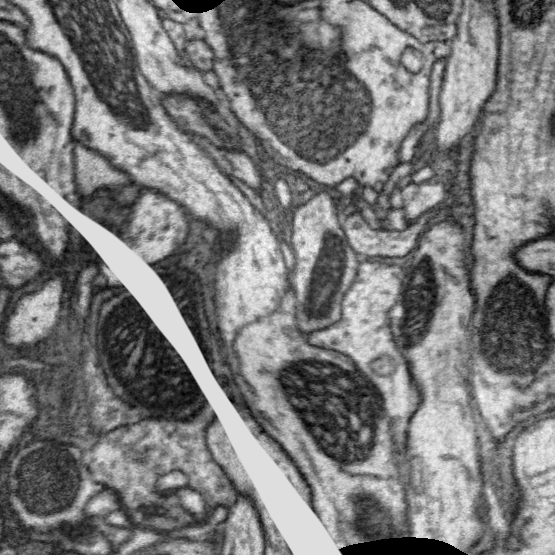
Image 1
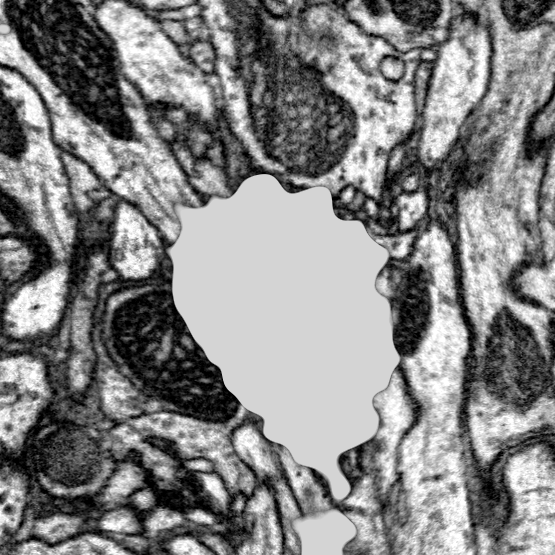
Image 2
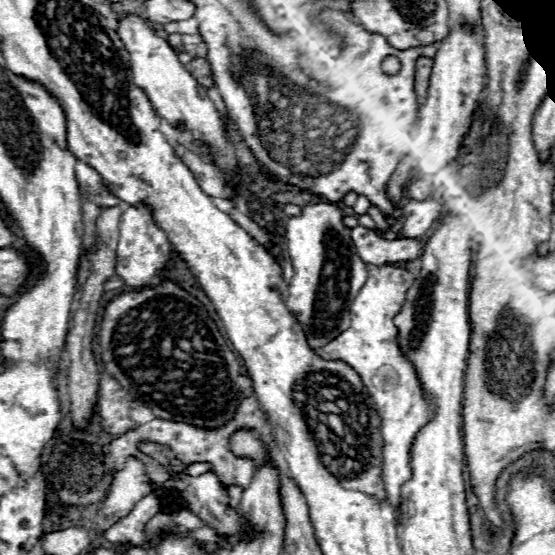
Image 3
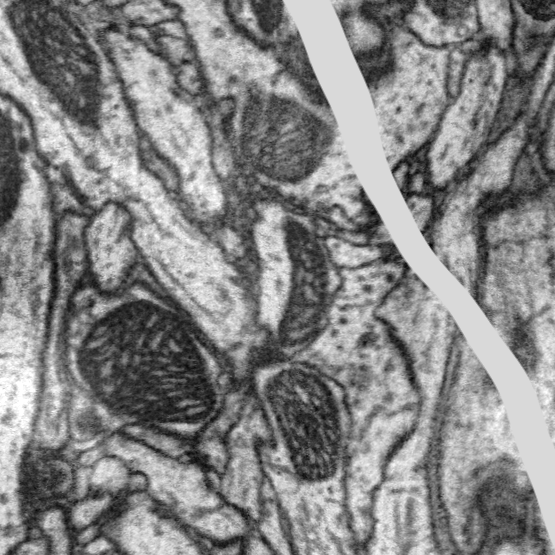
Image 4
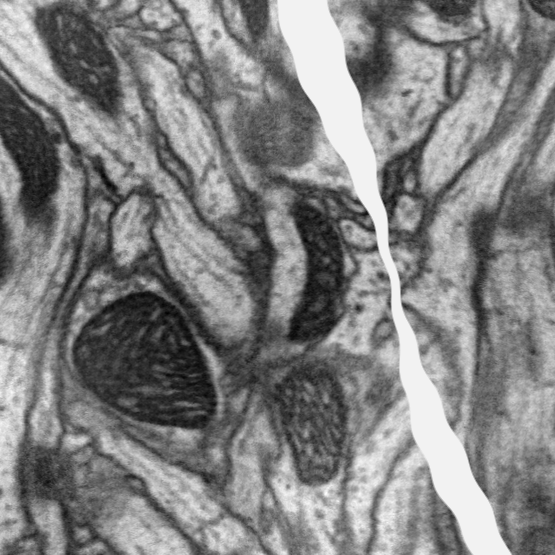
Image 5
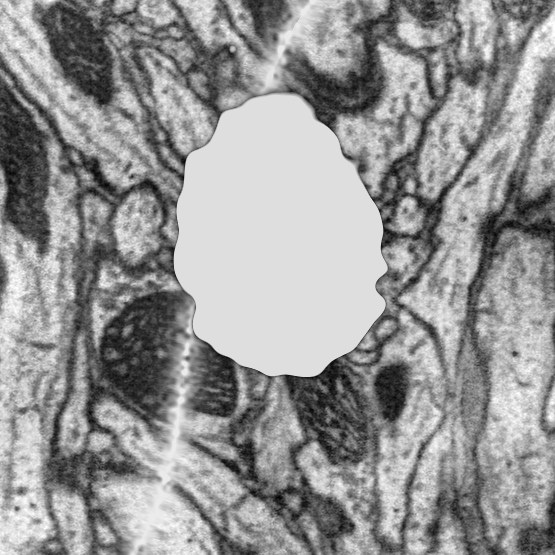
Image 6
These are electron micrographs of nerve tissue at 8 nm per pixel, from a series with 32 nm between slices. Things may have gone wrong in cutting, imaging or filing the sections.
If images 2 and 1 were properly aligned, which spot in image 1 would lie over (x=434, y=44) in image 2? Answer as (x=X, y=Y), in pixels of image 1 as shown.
(x=448, y=39)

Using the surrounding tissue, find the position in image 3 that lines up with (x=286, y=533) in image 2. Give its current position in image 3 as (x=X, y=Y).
(x=287, y=519)

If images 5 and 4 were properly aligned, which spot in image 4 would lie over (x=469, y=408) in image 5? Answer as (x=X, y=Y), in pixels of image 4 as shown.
(x=430, y=422)

